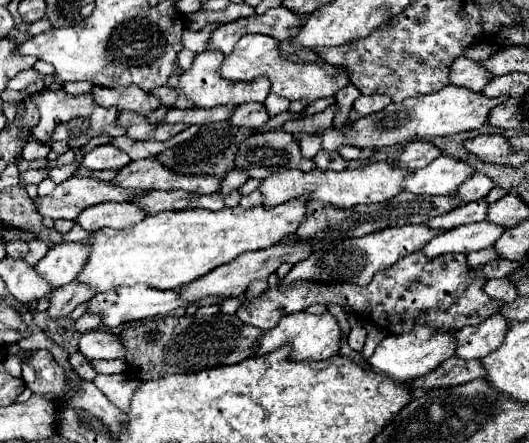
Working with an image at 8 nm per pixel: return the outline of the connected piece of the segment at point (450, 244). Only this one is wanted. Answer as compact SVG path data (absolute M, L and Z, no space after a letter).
M476 222L476 224L464 224L458 226L454 230L442 232L436 238L432 238L422 250L420 254L426 258L436 258L442 254L468 254L468 252L476 252L482 248L490 248L502 234L502 228L494 228L494 224L484 222Z

